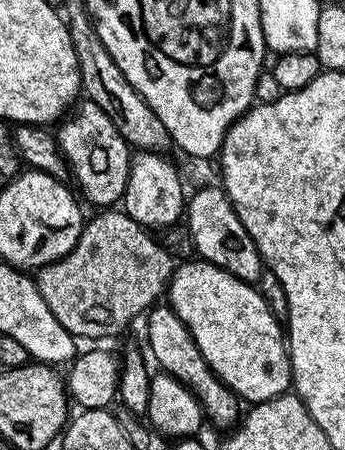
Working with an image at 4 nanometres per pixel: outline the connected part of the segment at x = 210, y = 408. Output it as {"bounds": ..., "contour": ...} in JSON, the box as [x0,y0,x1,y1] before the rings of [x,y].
{"bounds":[145,304,241,428],"contour":[[[155,304],[151,306],[149,313],[147,314],[147,325],[145,327],[145,333],[147,333],[147,346],[146,349],[149,351],[151,349],[150,357],[153,359],[155,357],[155,362],[159,365],[158,369],[165,374],[172,374],[177,380],[181,380],[181,384],[185,384],[193,392],[193,396],[197,396],[197,400],[201,404],[203,409],[204,419],[208,423],[211,422],[215,426],[227,426],[226,428],[231,428],[240,421],[241,418],[241,399],[239,395],[229,389],[229,387],[224,384],[224,382],[211,371],[209,364],[201,356],[201,352],[197,348],[197,344],[193,340],[193,336],[189,332],[189,328],[185,323],[176,316],[175,311],[171,309],[170,305]]]}

